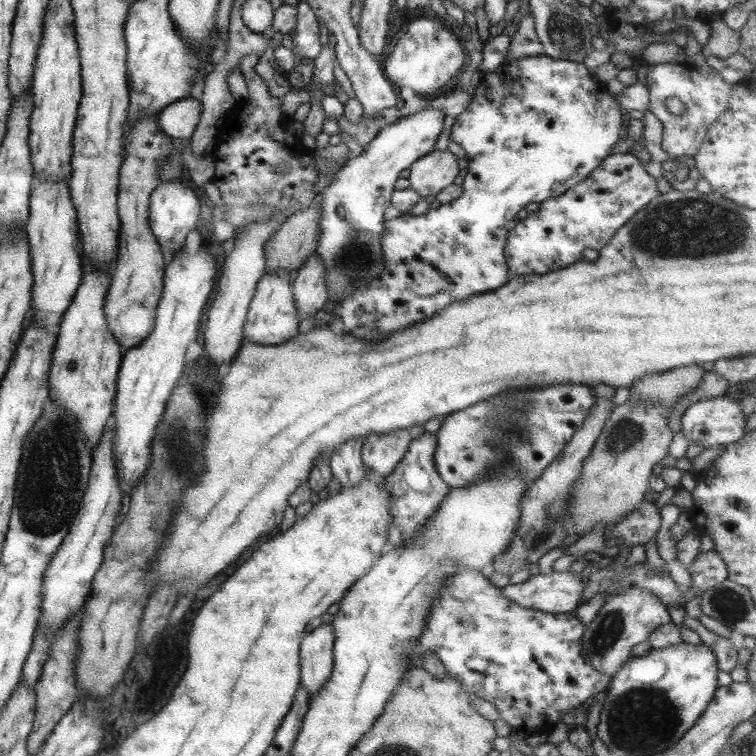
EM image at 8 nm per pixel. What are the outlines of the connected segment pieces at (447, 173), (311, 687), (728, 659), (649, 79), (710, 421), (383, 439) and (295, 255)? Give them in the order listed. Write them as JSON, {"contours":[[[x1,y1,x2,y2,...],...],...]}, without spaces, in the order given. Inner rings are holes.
{"contours":[[[448,149,433,150,409,166,408,188,428,200,458,181,457,172,457,158]],[[321,623,304,634,299,644,300,684,308,698,317,694,333,669,331,624]],[[684,615,683,626,693,630,698,634,702,644,713,650,713,656,717,662,717,668,720,672,730,673,737,664,737,649,730,639,725,639,705,628,698,619]],[[673,63,650,65,646,72,646,88,649,92,648,110,661,122,661,149,671,157,693,156,704,141,707,127,727,110,729,95,733,85,723,82,720,73,711,70,709,74,699,74,694,67],[665,98,678,98,684,106,681,114,670,113,664,105]],[[725,394,713,399,699,400,685,409,681,416,680,432,683,433,688,444,694,443,705,449,731,444,741,439,746,434,745,422,745,416,742,414,738,401]],[[409,430,388,434,370,433,363,440,361,461,377,475,386,477,401,461,410,443]],[[316,199,307,208,297,210,297,212,287,216,277,226,265,243,264,274,271,274,275,270,283,270,283,272,294,274,294,271,305,262,305,258,314,254,317,248,319,215,321,215,321,210,319,210,319,201]]]}

